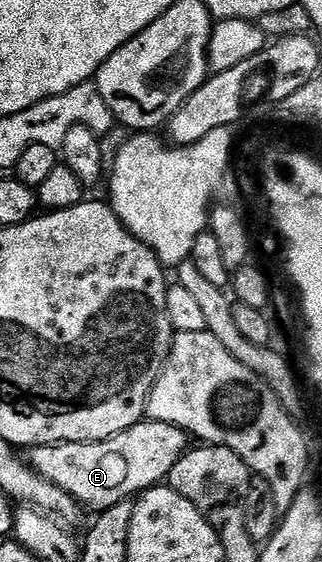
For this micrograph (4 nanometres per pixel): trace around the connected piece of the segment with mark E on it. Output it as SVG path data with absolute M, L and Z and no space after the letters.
M148 420L139 421L129 430L117 434L101 442L69 442L68 444L36 444L29 452L29 463L36 472L42 474L53 486L65 490L80 506L87 508L91 514L109 510L109 506L117 506L117 502L131 500L153 488L162 485L170 477L173 466L189 450L189 433L184 428L178 428L165 422Z

